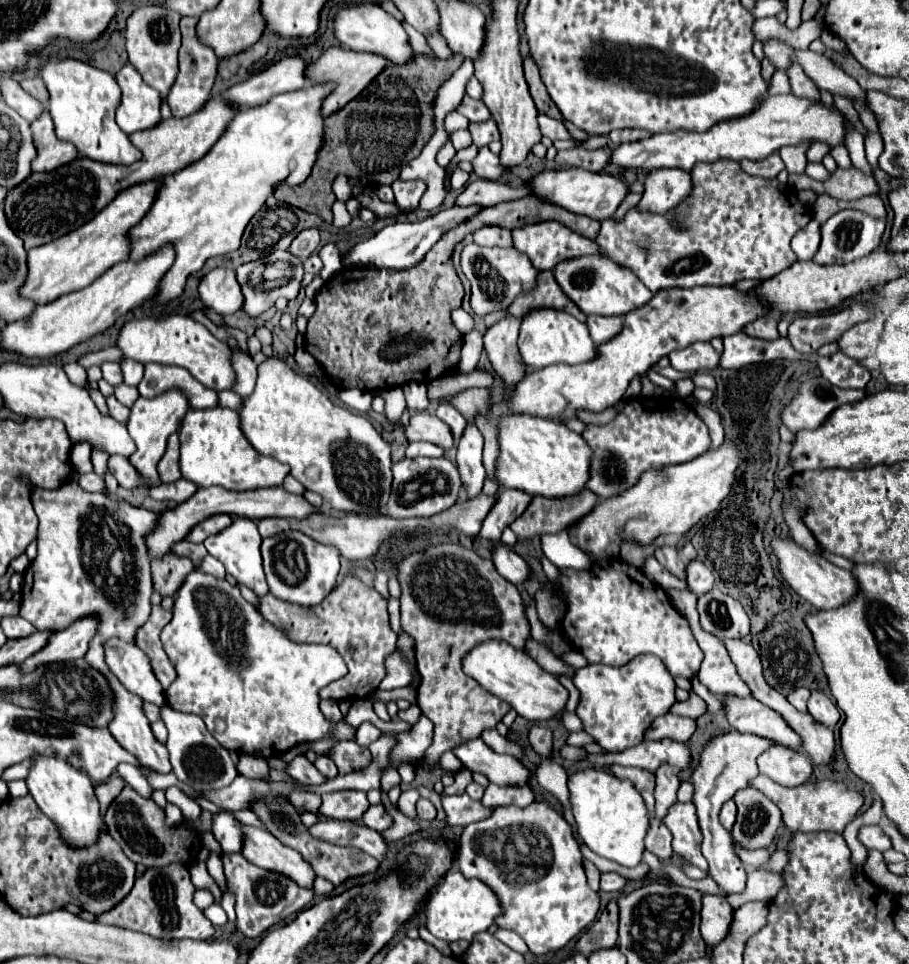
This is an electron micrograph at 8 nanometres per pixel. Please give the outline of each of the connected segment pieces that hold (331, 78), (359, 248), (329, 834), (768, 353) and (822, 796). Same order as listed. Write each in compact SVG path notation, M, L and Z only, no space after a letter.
M342 46L330 47L317 61L311 62L306 69L306 77L315 83L336 83L336 91L324 101L324 117L336 113L342 109L348 101L352 101L356 95L360 95L386 67L390 61L376 53L360 53L352 49L344 49Z
M454 205L452 209L446 211L438 211L436 215L430 215L424 221L416 221L416 223L392 223L386 225L382 231L378 231L374 237L370 239L362 239L360 243L356 243L352 247L352 251L344 257L344 265L356 265L356 267L390 267L390 269L408 269L414 267L416 263L420 263L424 259L424 255L432 249L432 245L442 237L442 233L446 229L452 229L468 219L474 217L474 213L478 213L482 207L480 205L470 205L470 207L458 207Z
M322 821L310 827L310 833L340 847L352 845L356 849L362 849L378 861L382 861L386 855L386 843L382 841L380 833L368 829L360 821Z
M744 331L724 337L724 351L720 355L720 367L724 369L740 369L752 363L768 363L776 359L788 361L808 361L808 355L798 353L786 337L776 341L764 341L756 337L748 337Z
M758 775L752 781L748 781L750 787L760 789L770 801L776 803L776 807L782 811L782 821L788 825L790 831L802 831L802 833L814 833L814 831L836 831L842 833L844 827L858 815L862 807L862 795L856 791L850 791L844 783L836 781L820 781L820 783L804 783L800 787L784 787L772 781L770 777Z

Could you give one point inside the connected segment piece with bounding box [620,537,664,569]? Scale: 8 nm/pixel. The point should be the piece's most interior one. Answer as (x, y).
(632, 552)

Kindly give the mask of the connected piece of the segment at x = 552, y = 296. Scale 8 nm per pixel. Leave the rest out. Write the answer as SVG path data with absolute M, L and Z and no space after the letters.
M540 271L536 277L536 287L530 291L520 293L516 303L512 305L512 313L516 317L522 317L528 313L528 309L538 309L538 307L552 307L552 309L564 309L566 313L574 315L578 321L586 321L586 315L572 303L560 289L560 285L554 279L552 271Z

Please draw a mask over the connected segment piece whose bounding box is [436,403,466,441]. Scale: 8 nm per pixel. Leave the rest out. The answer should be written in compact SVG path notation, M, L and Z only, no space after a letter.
M444 403L438 405L438 409L436 409L436 417L440 417L440 421L444 421L444 423L450 427L454 441L460 441L464 429L466 429L466 421L464 421L464 417L462 417L454 407L444 405Z

